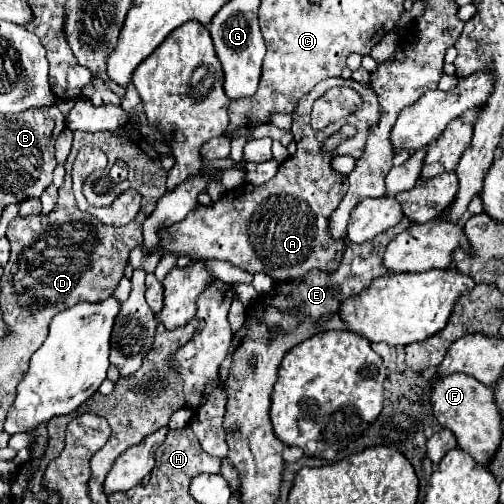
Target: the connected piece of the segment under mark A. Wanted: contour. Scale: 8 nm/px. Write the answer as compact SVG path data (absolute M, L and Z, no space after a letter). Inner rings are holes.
M325 79L317 83L291 113L293 125L291 131L297 139L297 153L279 165L273 181L265 185L243 183L233 191L227 191L211 207L197 207L183 221L161 231L159 247L163 253L177 253L181 257L197 259L221 259L249 273L267 273L275 281L287 281L303 277L309 269L317 267L321 271L333 271L339 267L341 257L347 249L343 239L333 239L329 235L329 217L341 203L347 193L347 179L331 169L333 155L363 153L369 127L377 123L381 111L377 105L377 95L371 87L363 87L353 79ZM348 86L356 89L363 105L349 115L349 123L357 127L357 135L345 139L331 153L323 151L323 141L341 129L341 125L327 125L323 131L313 131L309 127L309 113L315 103L327 89Z

